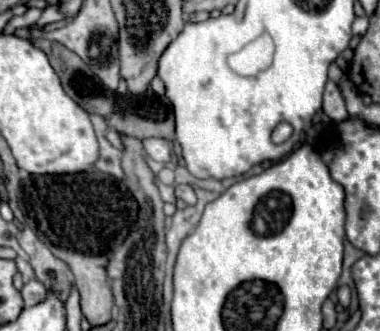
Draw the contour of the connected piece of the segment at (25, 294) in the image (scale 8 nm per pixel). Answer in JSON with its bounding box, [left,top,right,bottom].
[22,278,48,306]

